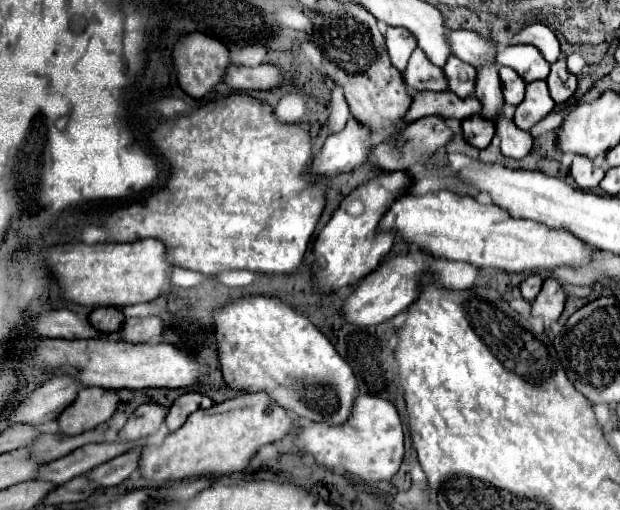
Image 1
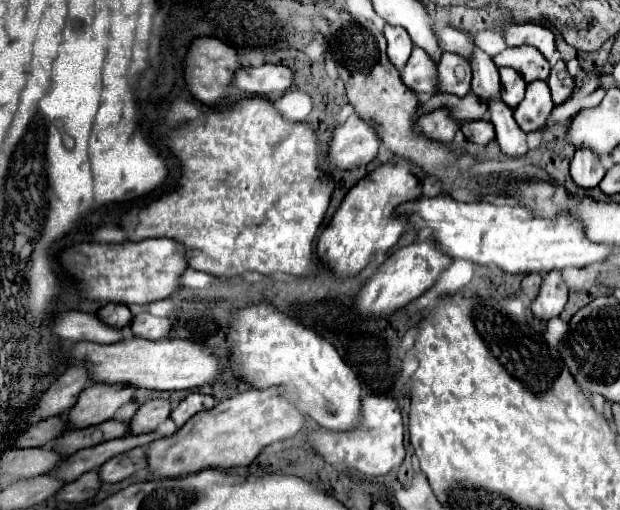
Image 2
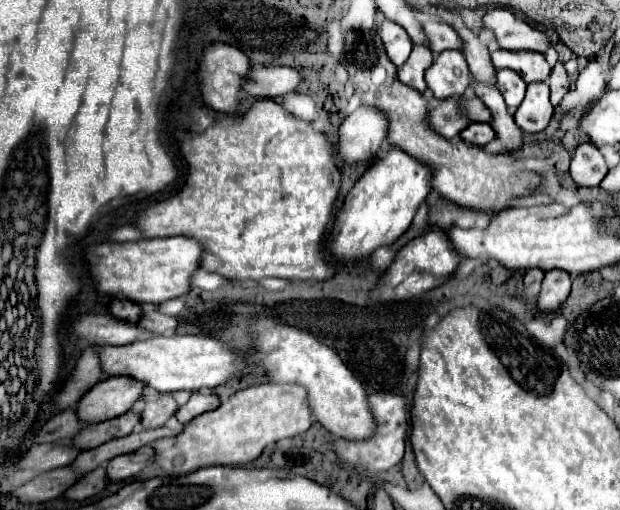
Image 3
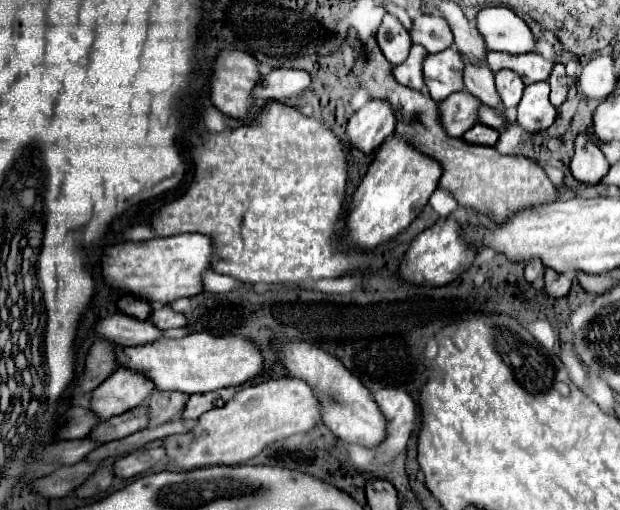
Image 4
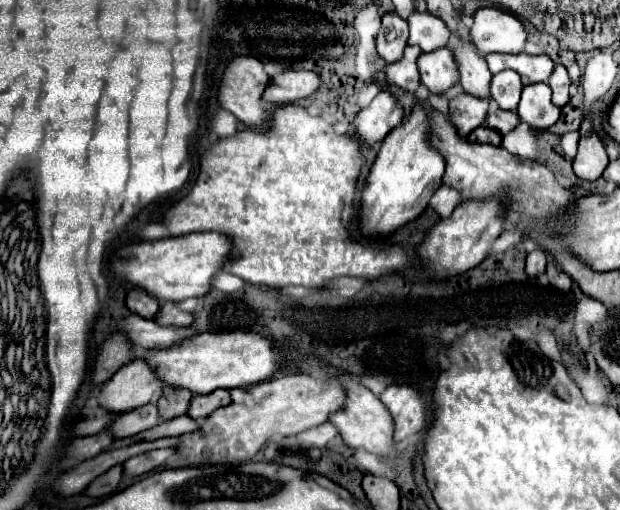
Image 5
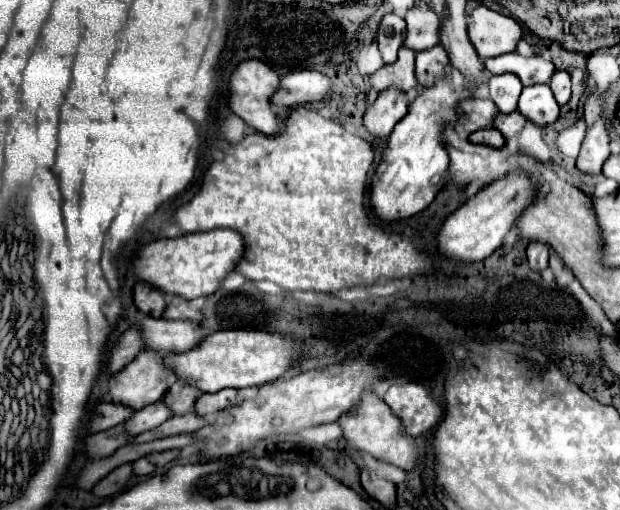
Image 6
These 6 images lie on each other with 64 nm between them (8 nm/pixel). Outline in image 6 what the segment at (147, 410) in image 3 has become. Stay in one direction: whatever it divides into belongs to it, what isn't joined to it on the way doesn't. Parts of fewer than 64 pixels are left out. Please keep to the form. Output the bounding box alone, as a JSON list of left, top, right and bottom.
[164,380,198,414]

